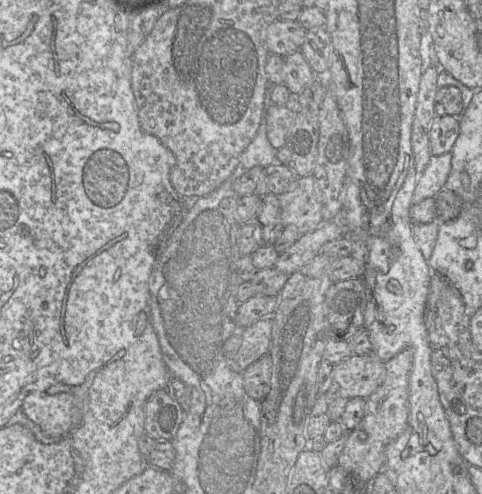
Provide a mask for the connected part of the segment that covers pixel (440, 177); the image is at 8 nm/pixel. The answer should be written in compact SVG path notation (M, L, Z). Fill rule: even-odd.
M452 153L432 156L425 170L419 175L412 196L412 205L434 197L443 189L451 171Z

